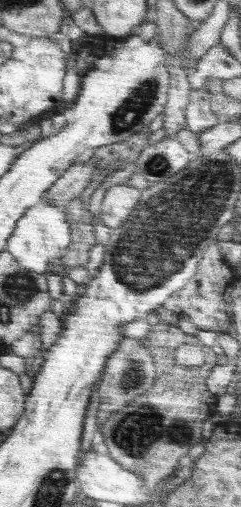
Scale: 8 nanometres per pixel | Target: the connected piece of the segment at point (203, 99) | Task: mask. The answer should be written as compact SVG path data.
M207 86L190 91L185 121L187 129L195 133L203 133L210 127L223 124L211 109L211 91Z

